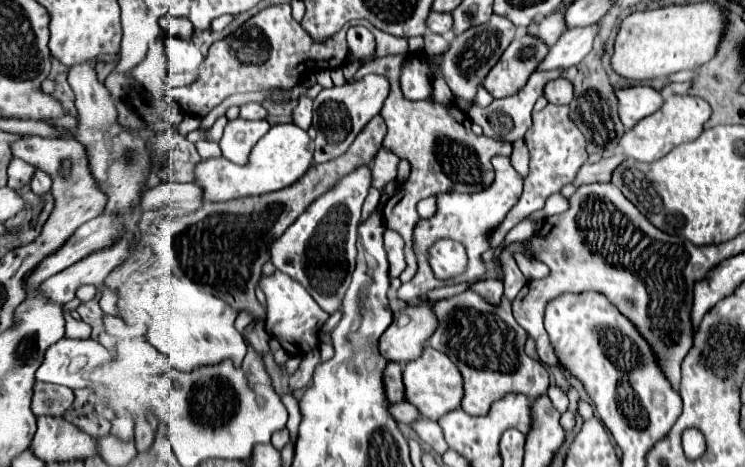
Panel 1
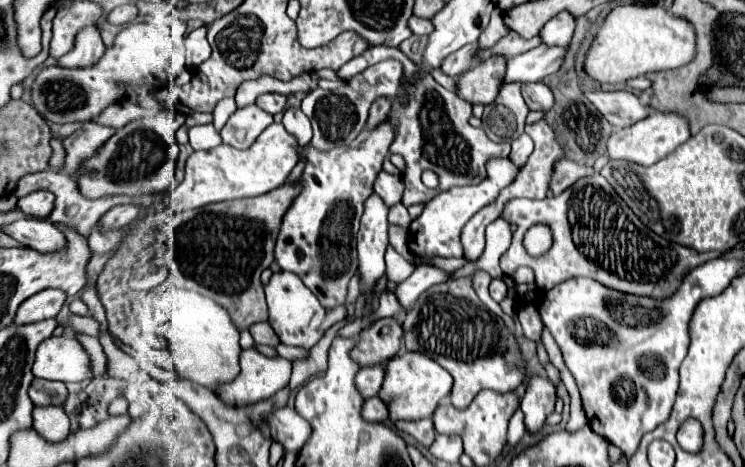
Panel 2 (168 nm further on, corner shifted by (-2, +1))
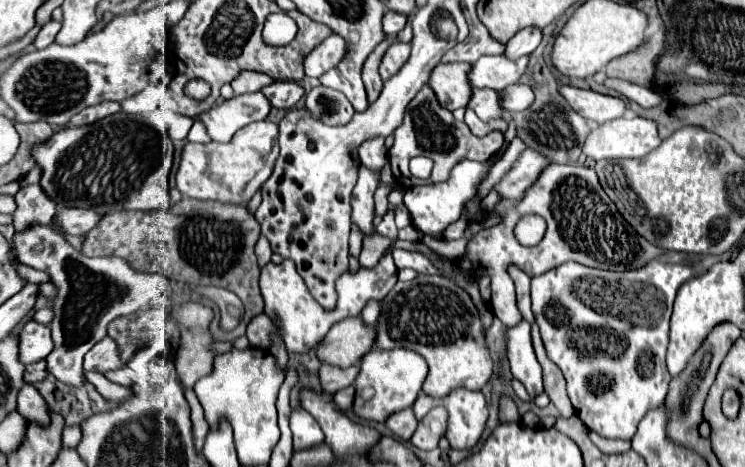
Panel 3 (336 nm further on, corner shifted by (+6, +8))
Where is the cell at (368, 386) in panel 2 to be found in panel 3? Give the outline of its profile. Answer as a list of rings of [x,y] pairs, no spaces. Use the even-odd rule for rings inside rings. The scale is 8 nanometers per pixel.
[[[320,365],[318,369],[318,379],[320,379],[320,387],[324,393],[336,393],[338,389],[344,389],[348,385],[354,383],[358,375],[358,367],[348,367],[348,369],[340,369],[340,367],[332,367],[332,365]]]

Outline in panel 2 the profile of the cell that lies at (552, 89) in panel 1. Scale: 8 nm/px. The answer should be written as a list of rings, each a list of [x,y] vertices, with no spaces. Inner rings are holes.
[[[528,82],[522,86],[522,92],[530,110],[548,112],[554,106],[554,92],[552,88],[546,88],[544,82]]]

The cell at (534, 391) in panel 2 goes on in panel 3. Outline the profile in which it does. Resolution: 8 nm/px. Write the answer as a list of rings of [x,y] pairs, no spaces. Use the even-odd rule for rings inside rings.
[[[522,319],[518,325],[508,327],[504,333],[506,341],[506,361],[516,379],[520,379],[526,391],[534,397],[542,393],[542,367],[536,361],[532,341],[530,341],[530,323]]]

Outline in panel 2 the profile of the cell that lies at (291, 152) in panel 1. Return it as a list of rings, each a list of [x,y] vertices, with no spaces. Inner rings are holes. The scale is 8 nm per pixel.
[[[270,124],[248,150],[236,150],[220,144],[214,150],[194,152],[186,162],[186,176],[182,184],[172,190],[176,208],[192,210],[212,202],[248,198],[266,194],[286,182],[298,162],[298,140],[282,124]]]

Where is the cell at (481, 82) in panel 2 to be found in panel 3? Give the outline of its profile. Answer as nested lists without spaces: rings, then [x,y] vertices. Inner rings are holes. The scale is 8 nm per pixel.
[[[438,63],[430,75],[430,89],[436,93],[436,99],[444,109],[454,111],[464,107],[470,99],[472,87],[468,83],[470,65],[460,63]]]

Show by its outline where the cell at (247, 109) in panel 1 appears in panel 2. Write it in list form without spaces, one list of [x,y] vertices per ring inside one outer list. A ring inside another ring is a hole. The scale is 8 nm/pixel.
[[[262,94],[256,98],[256,106],[266,110],[268,114],[278,114],[286,108],[286,96],[282,94]]]

